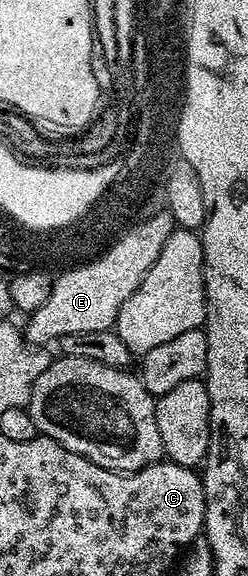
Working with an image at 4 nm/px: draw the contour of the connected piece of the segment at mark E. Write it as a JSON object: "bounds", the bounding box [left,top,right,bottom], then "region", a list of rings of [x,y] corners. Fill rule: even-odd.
{"bounds":[26,210,174,346],"region":[[[161,210],[146,218],[142,227],[128,235],[124,241],[113,248],[113,256],[108,256],[90,270],[81,270],[75,274],[61,271],[53,279],[50,298],[38,306],[38,310],[27,317],[26,339],[29,344],[48,346],[48,343],[66,334],[87,334],[89,330],[112,328],[118,318],[118,310],[142,286],[142,278],[154,266],[166,238],[170,238],[174,222],[167,210]]]}

